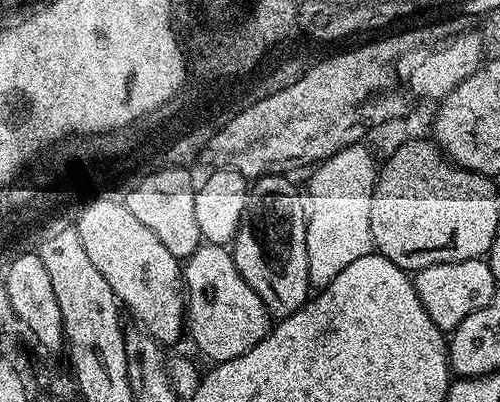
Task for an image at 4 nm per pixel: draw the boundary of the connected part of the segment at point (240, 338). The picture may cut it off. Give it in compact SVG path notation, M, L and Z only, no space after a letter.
M203 243L188 257L183 265L183 288L187 298L185 311L188 336L189 333L193 336L194 343L210 357L210 362L235 359L239 355L251 351L251 347L255 347L255 343L262 341L271 328L269 310L261 302L259 295L255 295L255 291L251 291L251 287L243 279L243 275L239 275L233 262L232 252L224 245Z

